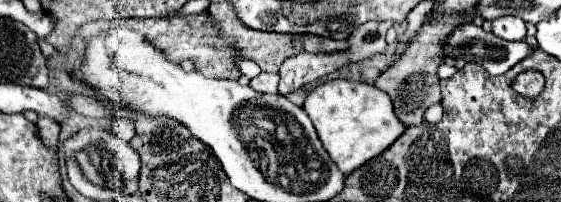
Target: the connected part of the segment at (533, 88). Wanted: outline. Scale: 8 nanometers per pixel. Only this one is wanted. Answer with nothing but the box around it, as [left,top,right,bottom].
[513,71,543,97]

